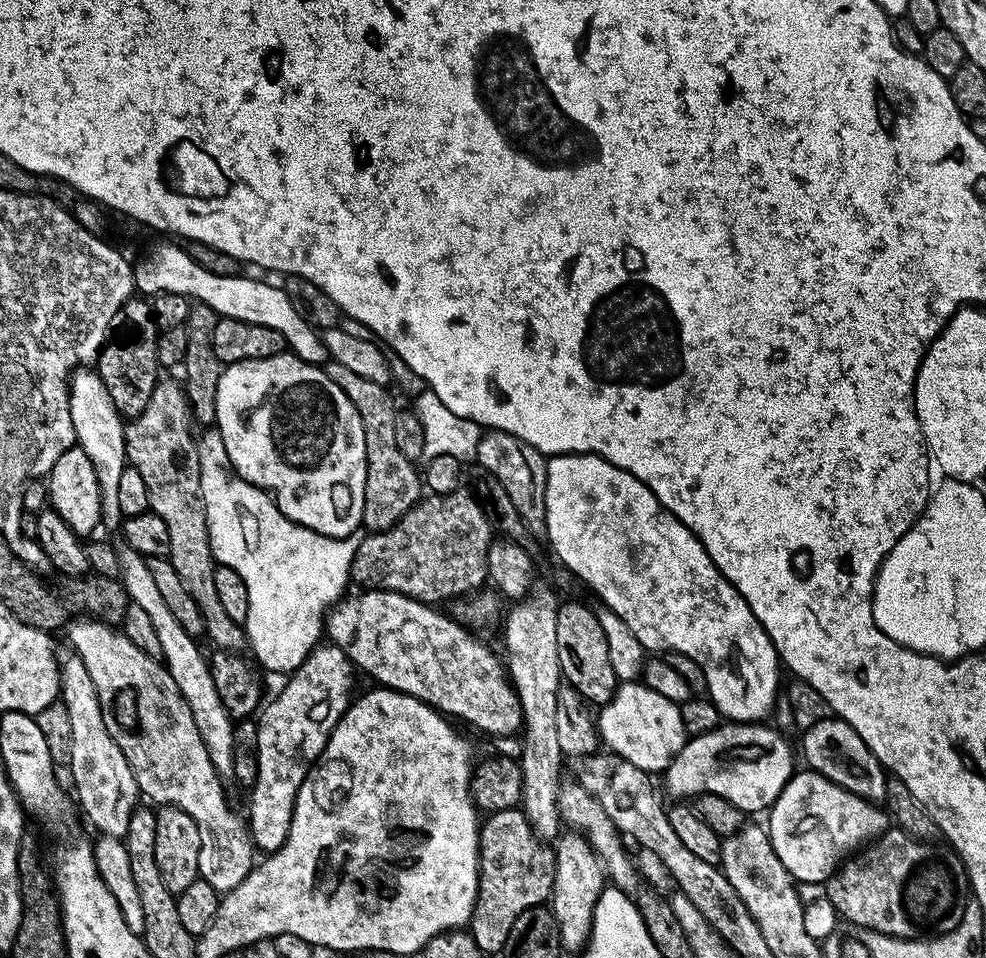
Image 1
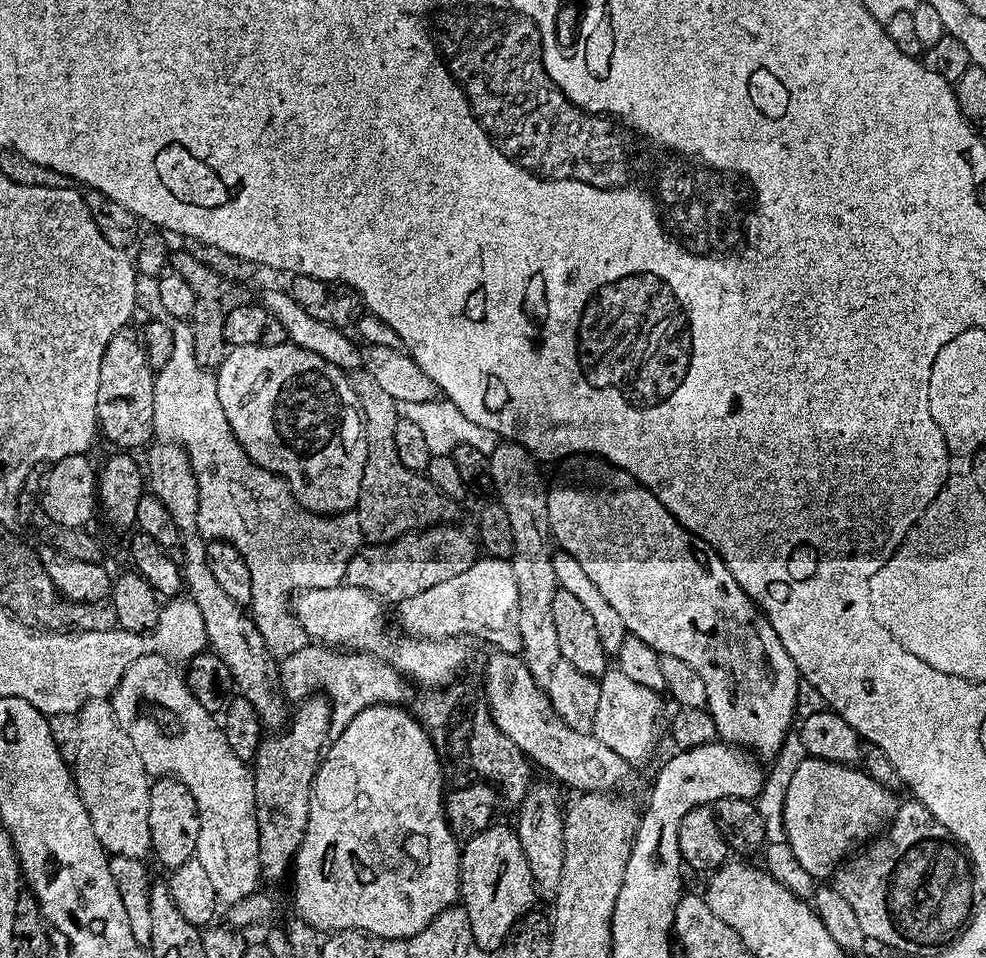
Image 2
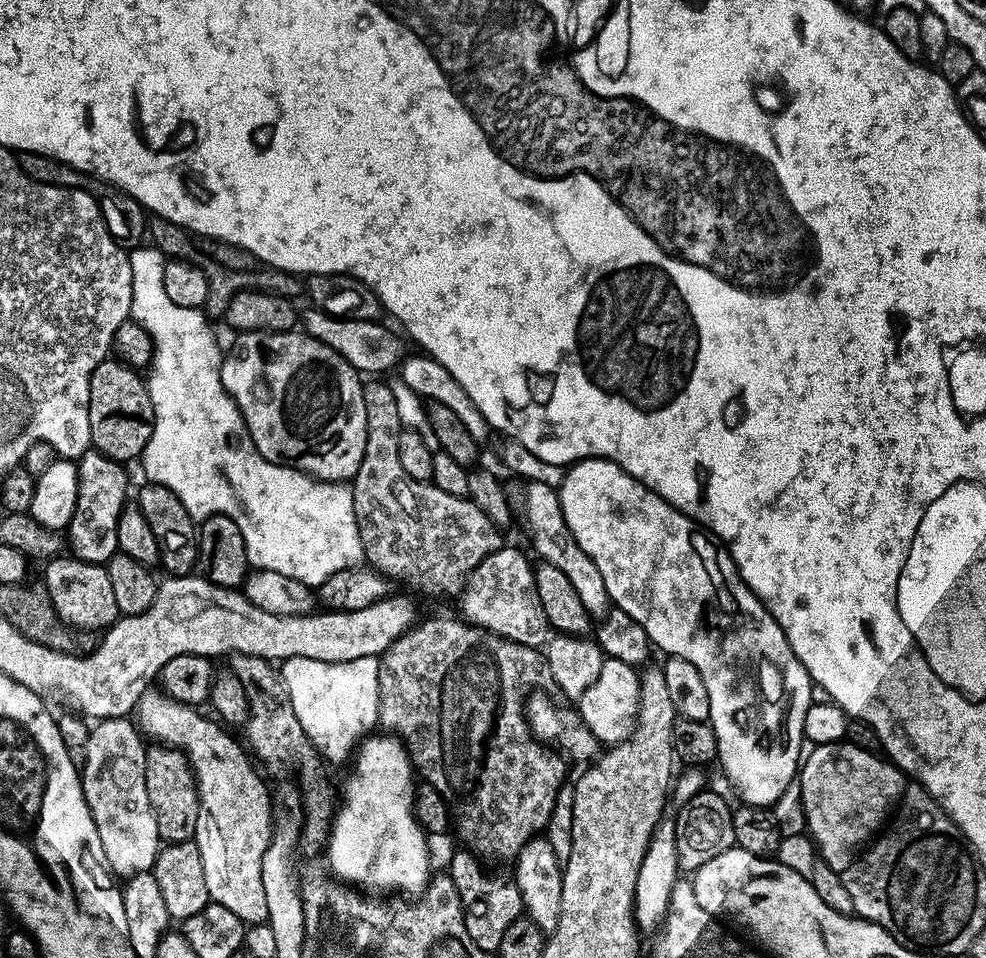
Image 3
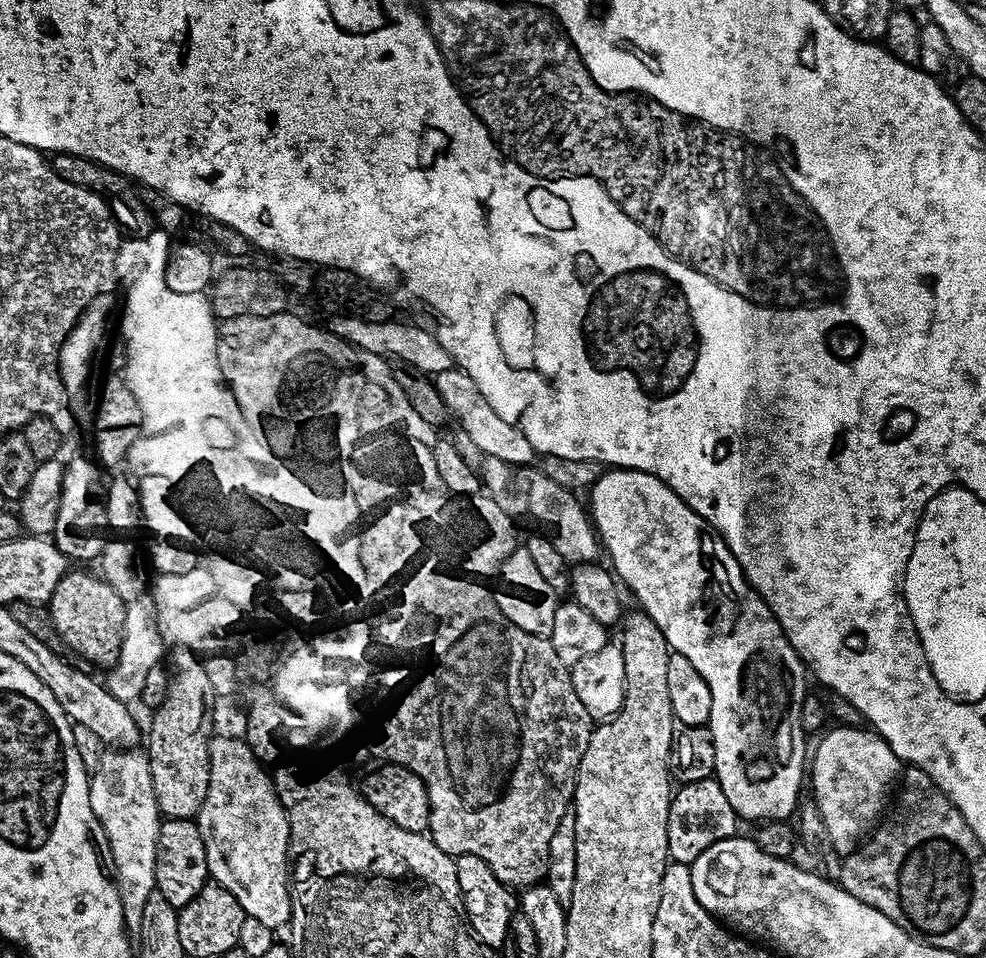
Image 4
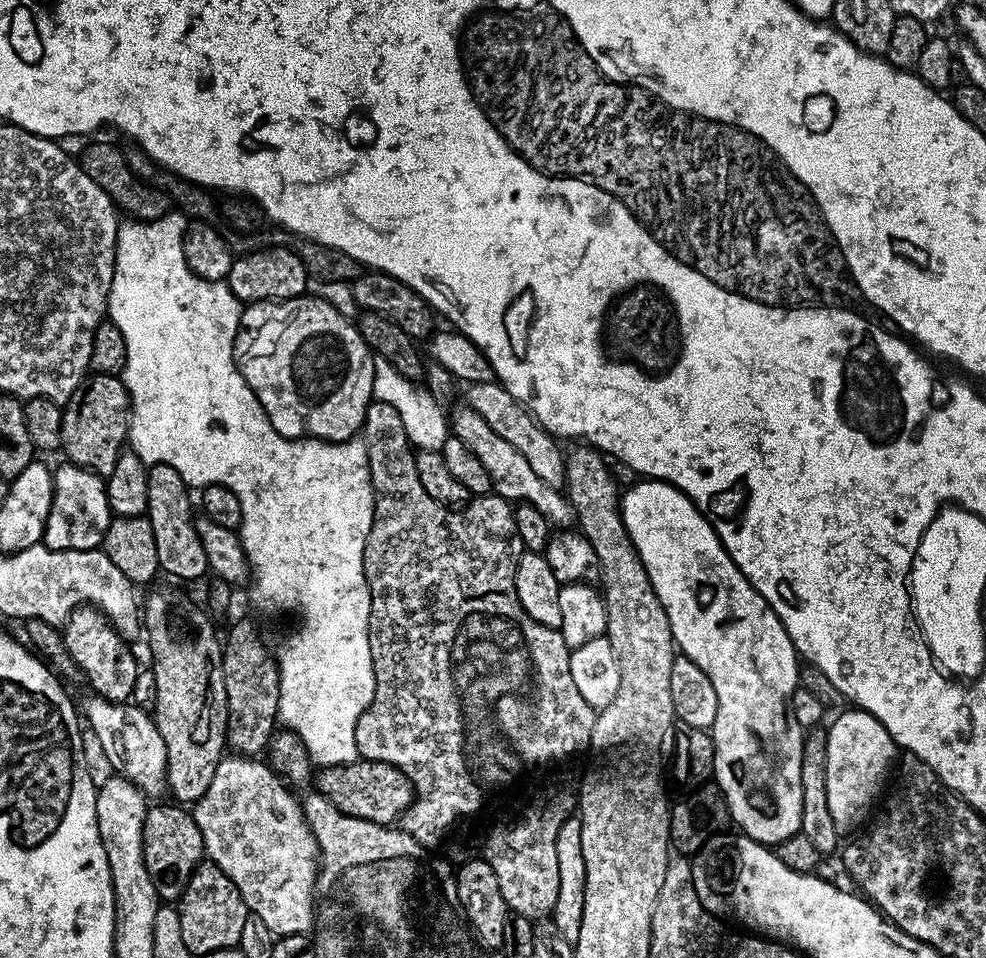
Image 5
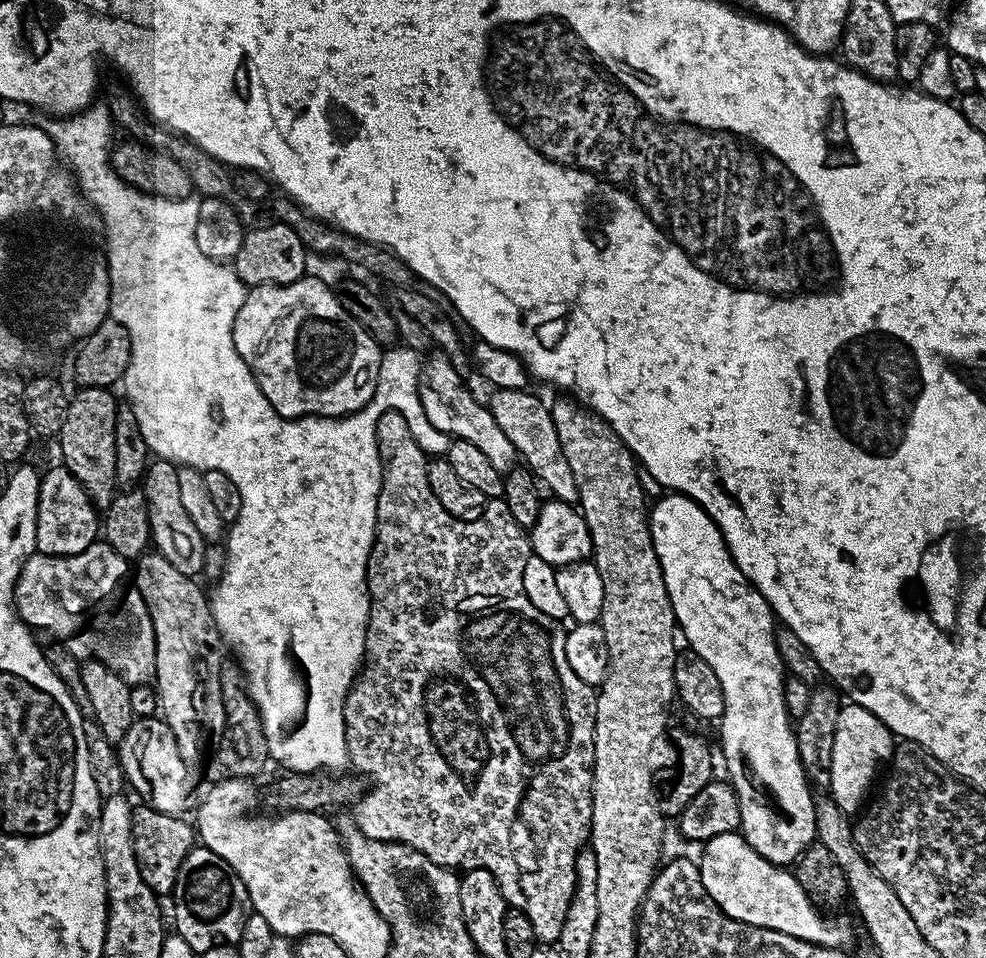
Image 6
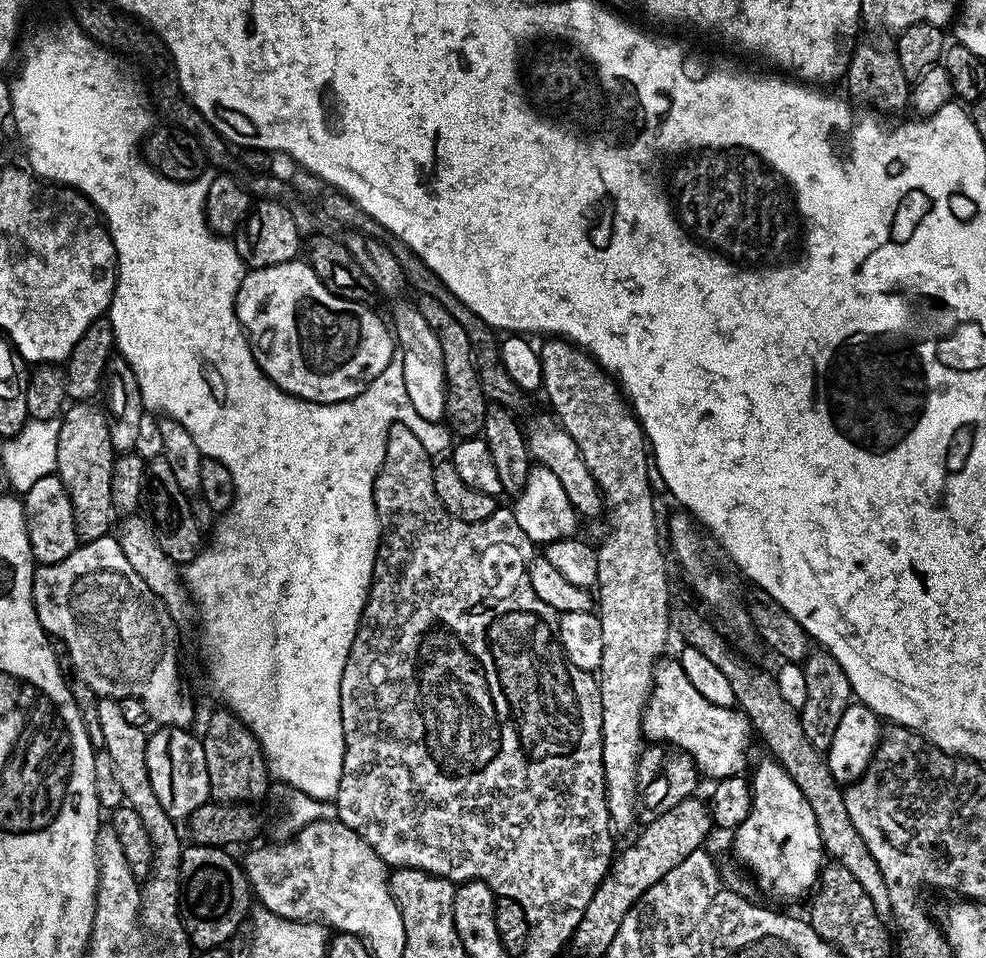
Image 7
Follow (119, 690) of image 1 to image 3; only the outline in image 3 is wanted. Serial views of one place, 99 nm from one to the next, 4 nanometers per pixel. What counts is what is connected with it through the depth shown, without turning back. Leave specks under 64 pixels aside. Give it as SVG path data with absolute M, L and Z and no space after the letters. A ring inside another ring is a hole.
M152 686L137 702L134 720L149 741L152 739L157 745L175 746L187 752L192 763L196 788L200 792L194 839L206 869L209 901L226 906L226 910L234 910L245 925L263 924L268 919L268 910L260 863L272 837L274 798L263 778L256 773L257 765L250 759L245 745L241 741L240 745L223 723L207 720L196 712L199 711L193 705L179 704L159 687Z

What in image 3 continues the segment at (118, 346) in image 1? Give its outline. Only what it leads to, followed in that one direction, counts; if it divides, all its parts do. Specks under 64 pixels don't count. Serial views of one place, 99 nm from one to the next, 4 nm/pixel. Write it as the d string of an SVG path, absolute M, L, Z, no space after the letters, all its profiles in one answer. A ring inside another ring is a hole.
M106 358L95 370L90 378L90 434L92 435L92 448L97 452L106 454L111 460L129 462L143 453L145 446L156 432L156 411L148 393L145 377L135 368L130 368L115 358Z

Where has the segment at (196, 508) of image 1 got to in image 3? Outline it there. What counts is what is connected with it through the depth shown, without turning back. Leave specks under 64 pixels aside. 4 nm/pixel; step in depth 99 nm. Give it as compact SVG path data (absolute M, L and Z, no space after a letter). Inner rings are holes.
M241 652L235 653L231 660L230 668L242 682L242 687L246 690L246 700L249 702L247 747L254 756L256 751L255 759L261 765L264 763L272 768L288 768L291 764L296 764L297 770L300 771L298 787L304 805L304 830L300 837L299 851L308 856L316 856L319 852L321 855L330 831L330 821L334 816L332 784L324 777L325 761L308 740L306 730L302 730L302 722L298 722L298 714L294 714L294 705L290 703L290 694L277 665L271 660Z

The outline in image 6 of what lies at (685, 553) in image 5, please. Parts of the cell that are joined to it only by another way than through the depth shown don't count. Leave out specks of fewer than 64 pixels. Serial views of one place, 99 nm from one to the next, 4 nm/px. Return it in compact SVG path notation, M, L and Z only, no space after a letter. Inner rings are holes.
M664 494L657 504L651 505L648 529L654 542L654 554L662 566L662 576L679 631L683 639L684 636L688 639L687 647L702 658L714 674L718 674L718 682L722 686L724 713L718 721L720 748L724 751L727 779L738 798L739 831L745 842L754 846L754 850L758 850L758 854L771 864L791 865L816 840L816 800L798 758L794 724L784 701L786 669L776 649L778 624L773 610L764 595L745 578L732 560L719 526L689 496Z

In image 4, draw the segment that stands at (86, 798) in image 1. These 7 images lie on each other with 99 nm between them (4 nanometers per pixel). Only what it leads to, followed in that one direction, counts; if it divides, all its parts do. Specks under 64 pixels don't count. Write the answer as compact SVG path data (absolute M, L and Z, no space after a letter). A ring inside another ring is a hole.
M140 750L101 751L98 766L91 769L88 789L94 818L98 818L106 834L110 868L114 873L118 898L122 902L124 927L129 933L139 934L142 930L142 913L146 908L146 901L150 898L150 894L156 891L156 847L162 819L160 808L154 798L154 782L150 782L147 755Z

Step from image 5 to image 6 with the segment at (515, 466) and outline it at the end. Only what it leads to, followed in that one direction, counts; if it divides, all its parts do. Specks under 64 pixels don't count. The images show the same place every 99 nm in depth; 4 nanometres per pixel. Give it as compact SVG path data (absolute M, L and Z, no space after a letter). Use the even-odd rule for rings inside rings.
M443 354L429 355L422 364L420 400L428 409L430 422L445 437L465 440L478 446L493 464L494 470L507 473L517 463L516 447L502 434L502 426L494 422L494 414L487 403L476 401L476 396L464 385L461 369L456 368ZM432 356L432 357L431 357Z

